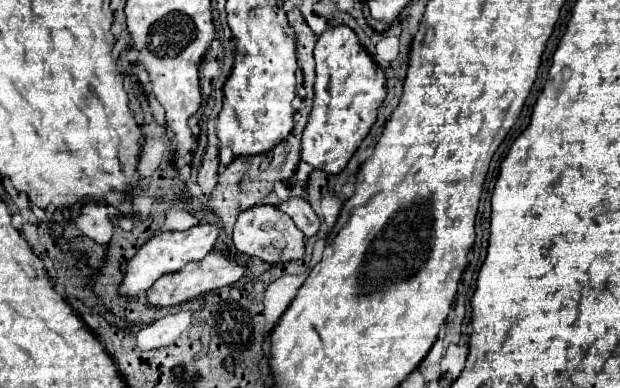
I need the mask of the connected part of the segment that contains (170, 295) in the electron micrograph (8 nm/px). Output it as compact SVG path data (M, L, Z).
M211 251L207 257L203 257L201 261L189 263L185 269L181 269L181 273L173 273L173 277L161 277L153 283L153 287L147 289L147 305L161 309L161 307L173 307L185 301L191 301L199 295L205 295L209 291L233 285L235 281L239 281L245 273L245 267L229 261L227 257L223 257L219 251Z

